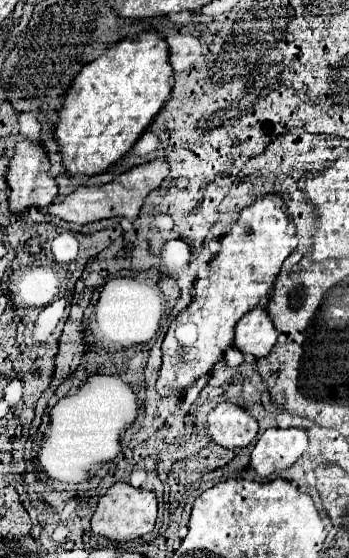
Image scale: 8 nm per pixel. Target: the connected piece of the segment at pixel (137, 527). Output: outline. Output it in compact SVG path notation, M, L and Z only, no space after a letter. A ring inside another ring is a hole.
M114 483L104 497L100 497L98 507L92 515L92 533L102 535L110 541L132 541L154 529L158 515L156 493L148 489L136 489L130 483Z

